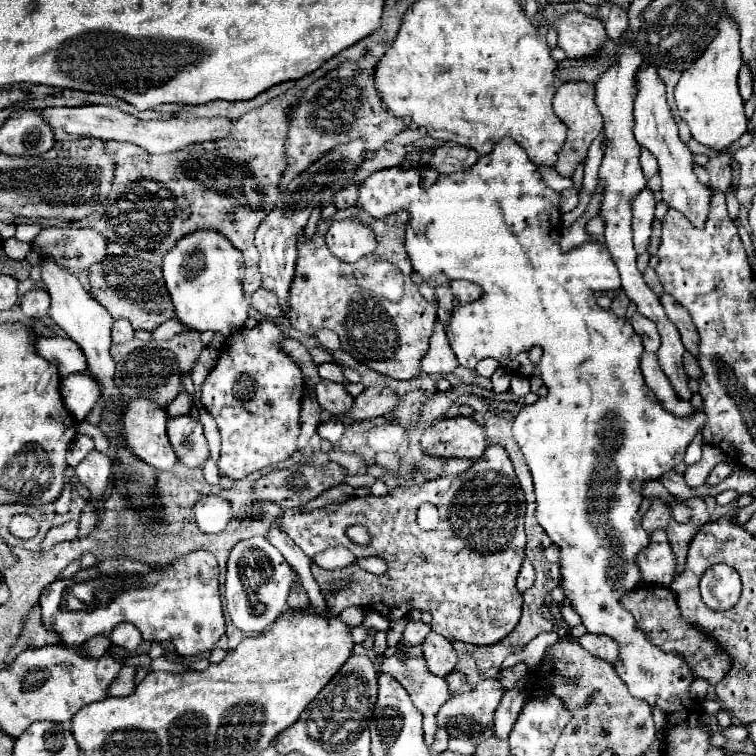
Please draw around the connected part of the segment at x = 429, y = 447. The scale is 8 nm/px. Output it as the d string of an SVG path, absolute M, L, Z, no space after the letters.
M470 417L438 419L434 425L424 429L422 449L434 457L482 457L488 445L484 427Z

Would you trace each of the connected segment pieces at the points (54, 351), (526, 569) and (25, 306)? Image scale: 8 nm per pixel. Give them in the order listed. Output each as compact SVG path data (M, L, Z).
M36 335L34 349L46 361L54 363L62 377L78 371L86 371L86 357L78 345L68 337L42 337Z
M526 557L524 563L522 563L522 569L520 569L520 573L518 573L518 583L516 583L516 587L518 587L518 591L522 593L522 591L526 591L528 587L532 587L532 583L534 583L534 567L532 567L530 559Z
M34 287L30 289L22 303L20 303L22 311L26 317L30 319L42 319L48 315L48 309L50 309L50 295L46 293L46 289L40 289L40 287Z

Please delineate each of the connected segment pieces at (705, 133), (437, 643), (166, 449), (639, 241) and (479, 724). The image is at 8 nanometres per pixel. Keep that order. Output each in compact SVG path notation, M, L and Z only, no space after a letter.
M724 9L720 13L720 21L716 25L716 37L710 41L702 57L694 61L694 65L682 73L674 97L676 107L680 111L682 121L690 127L692 137L716 151L726 149L734 141L738 141L746 129L748 119L744 115L744 101L738 91L738 71L742 67L742 53L740 53L740 29L732 15Z
M430 631L422 643L422 657L426 659L430 673L438 677L446 677L454 671L456 653L452 649L452 643L434 631Z
M134 399L126 405L126 413L124 413L126 443L134 451L134 455L138 455L142 461L152 465L154 469L170 469L178 461L176 453L168 441L168 435L166 435L166 421L168 421L168 417L166 417L164 407L160 407L154 401Z
M644 187L632 201L632 229L634 229L634 247L636 253L644 253L650 239L650 225L654 219L656 193L650 187Z
M490 679L490 681L480 681L474 689L466 691L466 693L458 693L458 695L452 695L444 705L442 709L438 711L436 715L436 721L440 727L444 727L448 731L450 737L456 737L456 739L470 739L472 743L482 743L484 739L490 739L492 737L492 729L494 729L494 711L500 703L504 695L504 689L502 685L496 681L496 679Z

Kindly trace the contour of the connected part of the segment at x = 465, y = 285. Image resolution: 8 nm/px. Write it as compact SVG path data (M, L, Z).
M450 281L450 289L454 293L454 299L458 299L458 303L470 303L480 297L478 293L480 289L470 281Z

